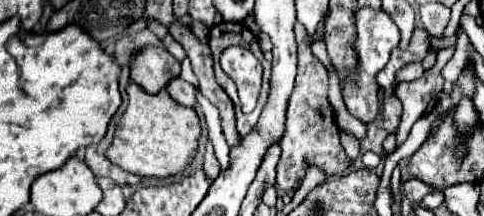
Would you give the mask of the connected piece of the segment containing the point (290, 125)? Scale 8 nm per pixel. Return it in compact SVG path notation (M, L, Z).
M296 23L296 41L298 41L298 75L296 85L288 101L286 109L286 131L280 141L282 157L276 167L278 177L276 185L282 191L296 191L306 175L308 167L318 167L326 173L326 177L340 175L350 167L350 159L344 153L344 147L340 143L340 131L334 121L334 109L328 99L328 69L312 55L310 41L322 39L322 27L318 29L316 37L308 37L306 29Z

